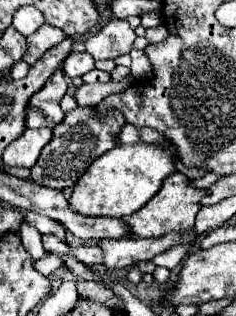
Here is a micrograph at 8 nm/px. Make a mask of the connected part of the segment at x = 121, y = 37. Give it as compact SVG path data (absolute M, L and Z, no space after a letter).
M113 18L95 36L87 40L85 48L95 60L105 60L127 54L131 50L133 40L135 40L135 32L129 28L127 20Z

